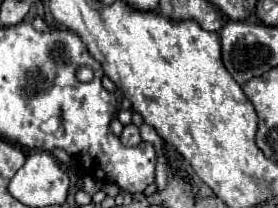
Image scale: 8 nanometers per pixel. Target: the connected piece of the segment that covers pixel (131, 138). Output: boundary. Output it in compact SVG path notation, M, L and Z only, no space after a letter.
M134 124L124 126L124 132L120 134L120 142L122 142L124 146L138 146L138 144L142 142L142 138L140 138L140 130L138 130Z

